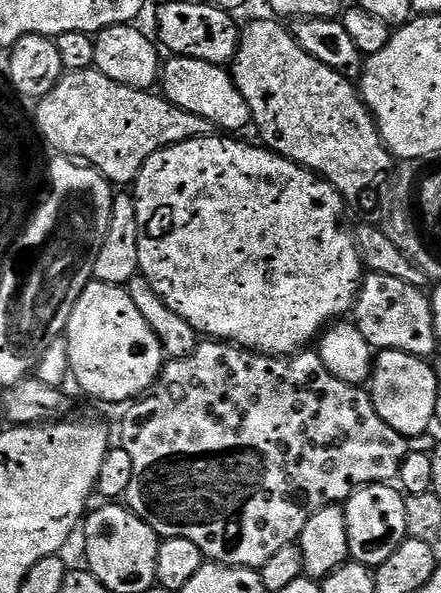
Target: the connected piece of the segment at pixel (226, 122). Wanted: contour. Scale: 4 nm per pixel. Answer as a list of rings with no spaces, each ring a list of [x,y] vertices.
[[[184,55],[168,60],[161,67],[161,94],[173,105],[181,105],[181,109],[189,109],[189,113],[205,117],[205,121],[213,121],[215,127],[225,133],[239,133],[235,131],[252,126],[249,101],[241,97],[241,89],[237,89],[231,80],[230,70],[226,66]]]

